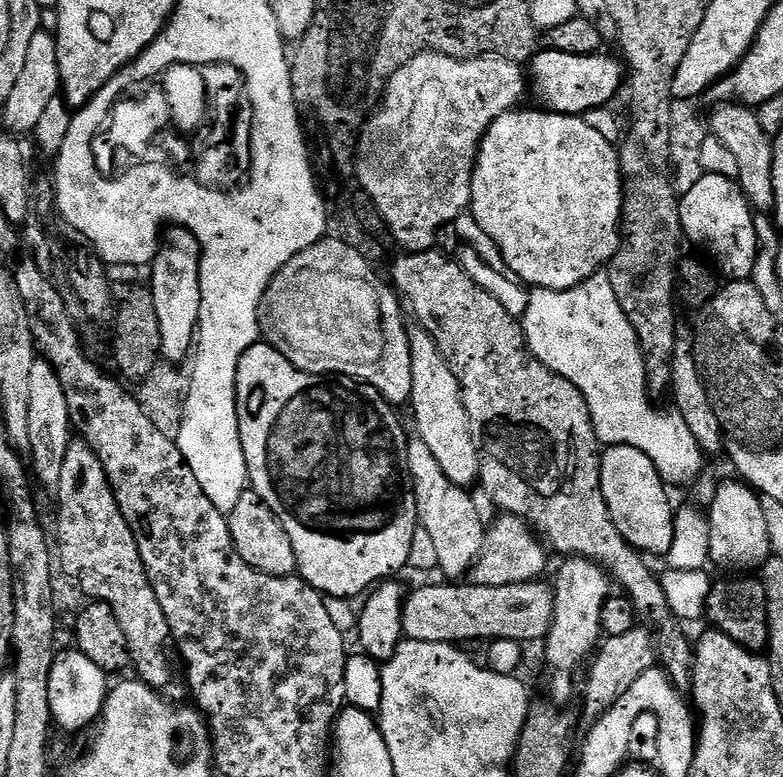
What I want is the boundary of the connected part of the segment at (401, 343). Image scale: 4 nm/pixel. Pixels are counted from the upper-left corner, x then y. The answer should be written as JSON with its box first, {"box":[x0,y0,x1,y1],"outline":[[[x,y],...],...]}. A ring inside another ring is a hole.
{"box":[260,238,412,406],"outline":[[[331,238],[319,240],[314,246],[302,250],[302,254],[290,258],[290,262],[286,262],[286,266],[282,266],[280,273],[270,282],[270,286],[260,303],[260,334],[263,343],[268,344],[274,350],[278,350],[278,354],[286,357],[299,372],[308,372],[311,376],[359,380],[360,383],[368,384],[374,390],[378,390],[378,394],[382,394],[382,398],[387,400],[389,404],[393,406],[407,405],[412,398],[412,359],[410,358],[410,338],[408,337],[409,325],[404,324],[405,309],[402,307],[401,297],[389,287],[386,280],[385,284],[383,278],[368,265],[367,258],[354,245],[347,244],[344,240],[331,240]]]}

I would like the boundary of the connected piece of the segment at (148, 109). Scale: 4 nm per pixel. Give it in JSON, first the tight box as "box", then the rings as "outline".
{"box":[88,64,180,182],"outline":[[[180,64],[160,68],[156,74],[136,80],[114,98],[114,102],[110,104],[110,112],[88,140],[98,176],[110,178],[112,182],[120,182],[122,178],[134,172],[134,168],[148,156],[152,148],[158,148],[160,140],[164,140],[160,124],[164,122],[164,118],[170,116],[170,96],[166,88],[166,78],[178,66]]]}

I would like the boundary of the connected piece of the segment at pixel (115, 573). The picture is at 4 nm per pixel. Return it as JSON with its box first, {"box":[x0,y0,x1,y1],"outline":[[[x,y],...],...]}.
{"box":[54,438,172,690],"outline":[[[73,438],[70,446],[66,450],[66,462],[62,462],[62,478],[60,485],[54,490],[55,496],[60,498],[60,513],[56,516],[56,536],[54,532],[54,544],[58,549],[58,564],[64,567],[64,572],[68,576],[73,576],[76,579],[76,584],[82,591],[88,595],[93,601],[101,604],[108,604],[114,610],[114,614],[118,614],[118,622],[122,625],[122,630],[126,634],[126,642],[130,646],[130,658],[132,659],[131,667],[136,668],[135,675],[144,684],[157,690],[164,690],[168,684],[168,679],[172,676],[172,664],[168,661],[168,648],[170,652],[170,641],[172,640],[172,631],[166,622],[166,614],[162,614],[162,606],[158,606],[158,594],[154,594],[154,590],[150,586],[150,578],[146,574],[146,570],[142,566],[142,554],[138,554],[138,542],[134,542],[134,534],[130,530],[130,526],[126,522],[126,518],[122,518],[122,510],[118,506],[118,502],[114,498],[114,490],[108,481],[106,470],[102,466],[102,462],[98,458],[98,454],[94,454],[94,450],[85,440]]]}

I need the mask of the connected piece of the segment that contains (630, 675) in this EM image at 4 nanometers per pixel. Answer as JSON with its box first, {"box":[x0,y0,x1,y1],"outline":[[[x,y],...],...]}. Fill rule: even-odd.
{"box":[583,626,658,726],"outline":[[[637,626],[626,634],[609,636],[597,647],[587,669],[588,681],[583,681],[584,720],[591,726],[600,720],[612,706],[637,682],[642,674],[646,674],[658,664],[658,644],[643,626]],[[592,668],[592,669],[591,669]]]}

